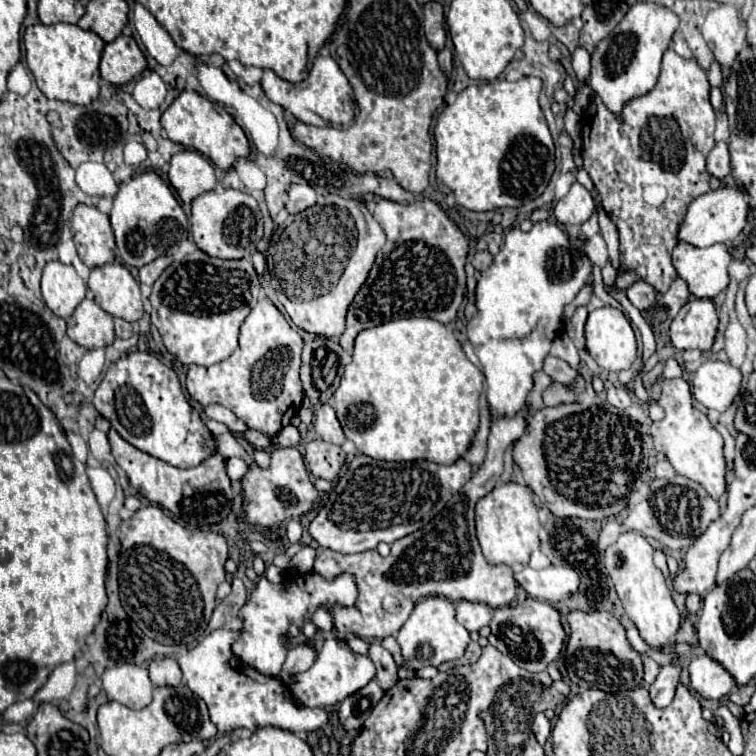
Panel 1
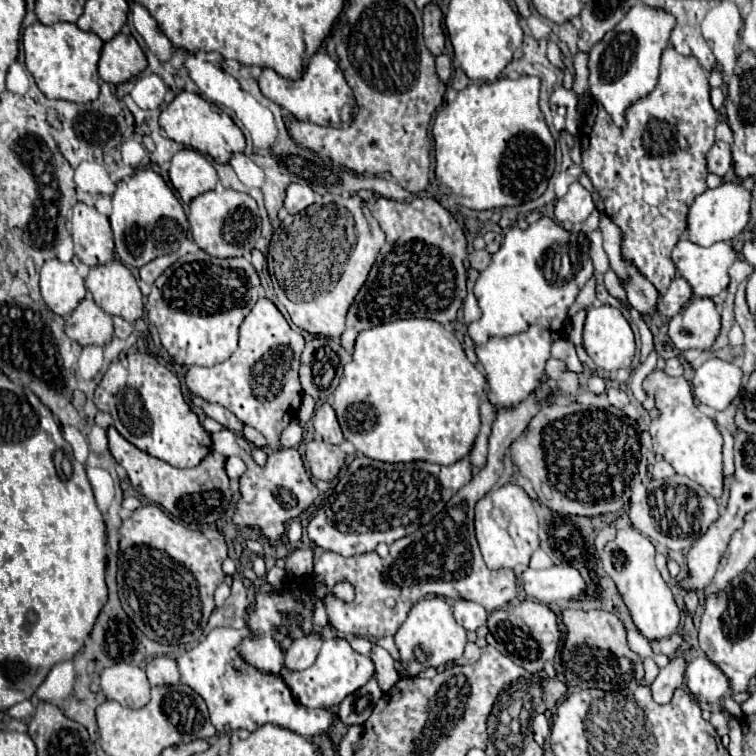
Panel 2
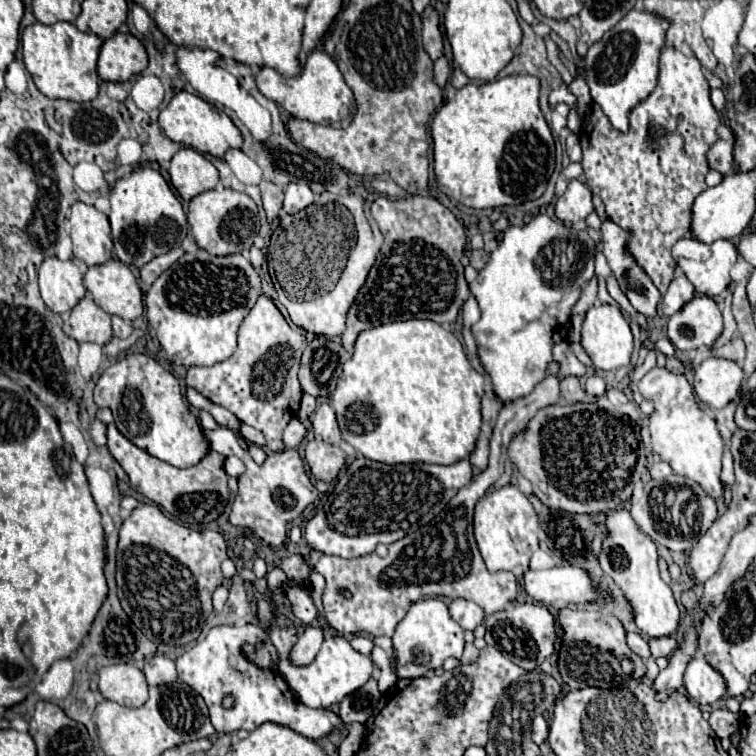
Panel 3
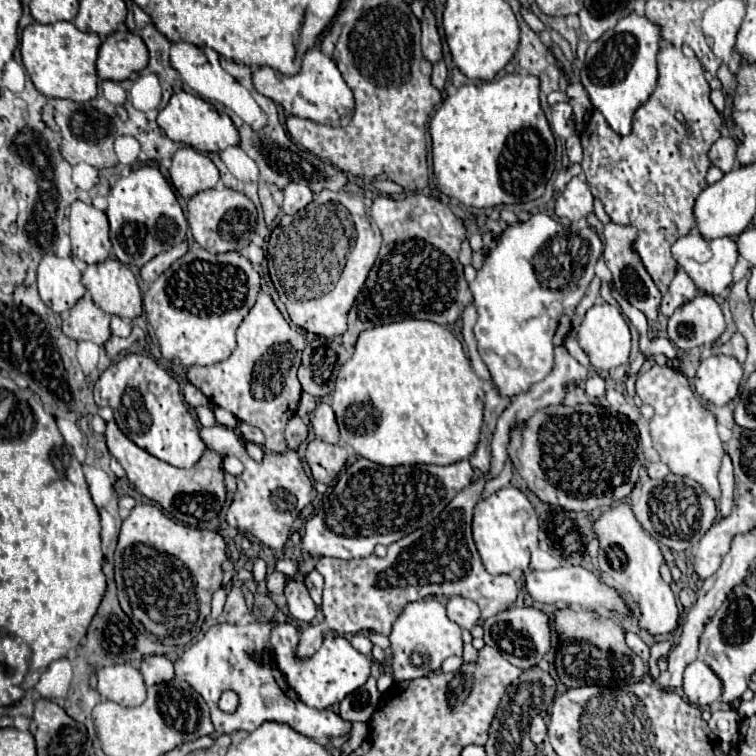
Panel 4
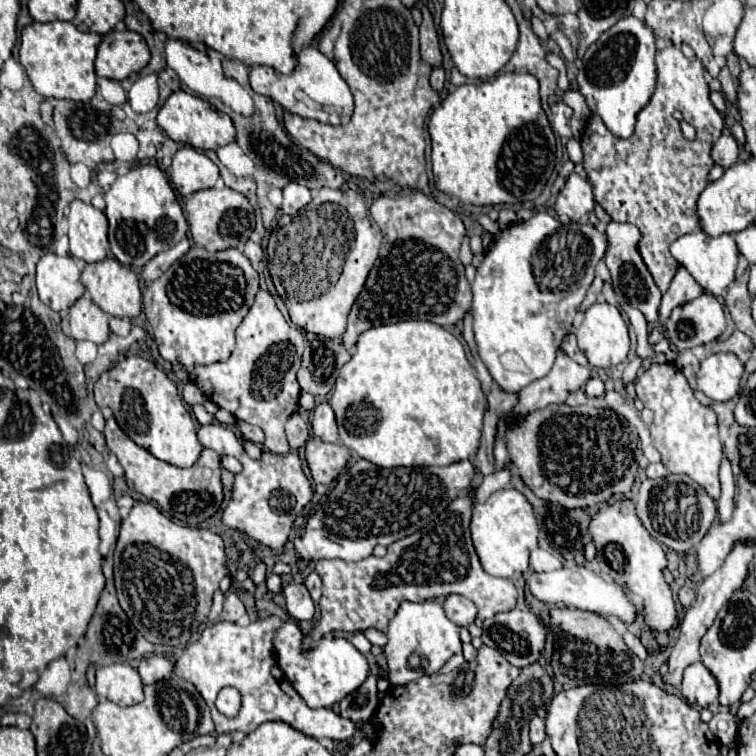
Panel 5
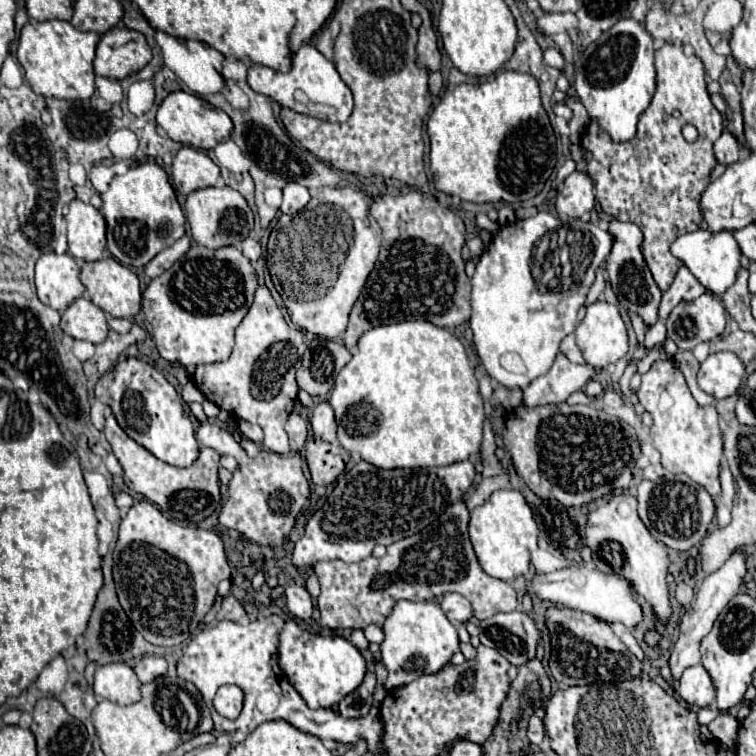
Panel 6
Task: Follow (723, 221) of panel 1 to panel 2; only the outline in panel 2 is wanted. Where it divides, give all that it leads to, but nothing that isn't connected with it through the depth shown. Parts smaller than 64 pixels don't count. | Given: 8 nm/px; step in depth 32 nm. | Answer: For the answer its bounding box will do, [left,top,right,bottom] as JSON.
[686,178,754,246]

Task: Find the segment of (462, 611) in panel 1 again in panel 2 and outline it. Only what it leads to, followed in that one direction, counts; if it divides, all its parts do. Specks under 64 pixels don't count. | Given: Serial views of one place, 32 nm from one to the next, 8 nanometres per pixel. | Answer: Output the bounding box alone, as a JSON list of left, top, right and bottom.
[452,600,488,630]

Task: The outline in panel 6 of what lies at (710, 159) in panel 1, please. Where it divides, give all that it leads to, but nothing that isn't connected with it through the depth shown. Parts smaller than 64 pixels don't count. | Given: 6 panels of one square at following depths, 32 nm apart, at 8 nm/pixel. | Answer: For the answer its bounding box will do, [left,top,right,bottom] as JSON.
[714,130,740,166]

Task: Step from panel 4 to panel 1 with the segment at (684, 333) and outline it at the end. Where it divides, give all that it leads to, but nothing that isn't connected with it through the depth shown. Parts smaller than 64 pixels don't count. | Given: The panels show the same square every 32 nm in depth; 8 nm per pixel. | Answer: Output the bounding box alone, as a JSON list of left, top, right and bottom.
[670,298,718,350]

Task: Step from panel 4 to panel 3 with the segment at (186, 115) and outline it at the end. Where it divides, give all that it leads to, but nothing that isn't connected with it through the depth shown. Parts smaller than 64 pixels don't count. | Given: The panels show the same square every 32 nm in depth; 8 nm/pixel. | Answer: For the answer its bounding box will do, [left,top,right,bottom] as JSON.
[158,90,242,158]

